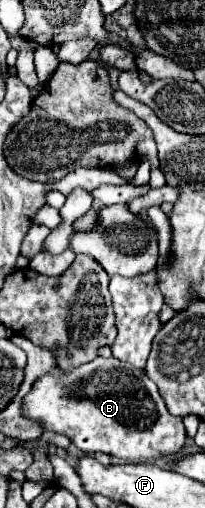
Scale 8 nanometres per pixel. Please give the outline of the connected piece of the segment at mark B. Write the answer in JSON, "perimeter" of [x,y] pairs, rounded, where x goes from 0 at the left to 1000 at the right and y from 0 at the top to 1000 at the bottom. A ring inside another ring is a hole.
{"perimeter":[[[468,703],[459,711],[361,722],[341,730],[293,730],[293,722],[263,722],[244,738],[185,742],[146,774],[107,789],[107,817],[127,817],[127,825],[166,825],[176,833],[195,833],[215,848],[322,856],[410,892],[449,896],[468,888],[498,888],[527,896],[566,896],[585,904],[624,904],[634,911],[683,911],[732,900],[859,892],[907,864],[888,821],[829,817],[800,785],[771,774],[761,754],[741,754],[741,746],[702,730],[644,722],[634,715],[595,715],[556,703]]]}

